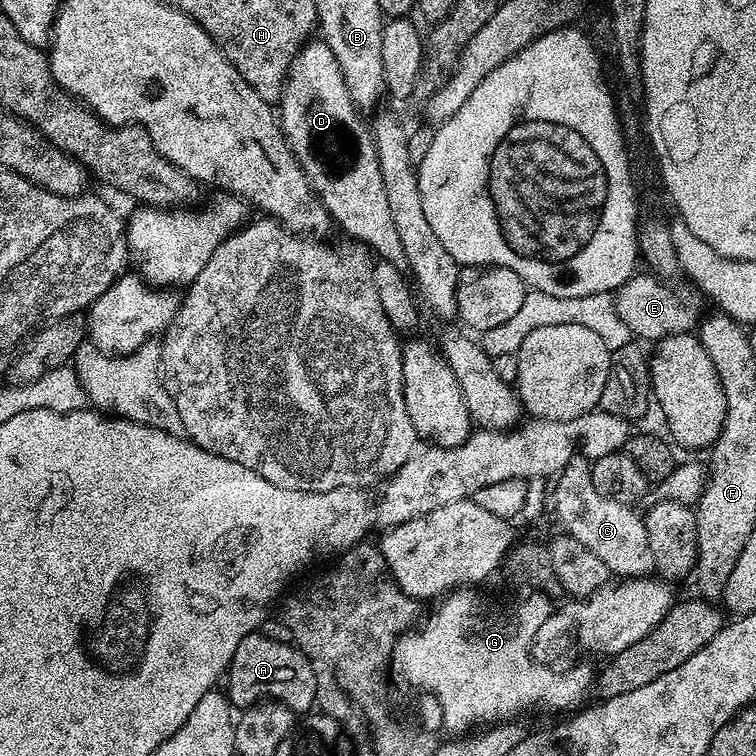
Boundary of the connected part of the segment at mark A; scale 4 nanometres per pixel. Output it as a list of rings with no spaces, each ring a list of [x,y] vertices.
[[[253,634],[238,642],[234,658],[226,673],[226,696],[237,709],[243,710],[267,699],[284,704],[294,714],[308,714],[316,704],[316,679],[308,657],[292,644],[274,642],[262,634]]]

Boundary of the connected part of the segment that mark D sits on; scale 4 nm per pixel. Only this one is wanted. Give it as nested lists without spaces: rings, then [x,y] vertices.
[[[319,38],[309,39],[292,59],[284,81],[284,92],[278,101],[278,119],[288,140],[290,150],[300,163],[301,170],[312,183],[312,190],[319,196],[328,211],[331,223],[344,231],[347,237],[367,245],[381,260],[388,260],[403,273],[408,272],[406,250],[398,238],[394,218],[390,218],[390,202],[386,198],[386,185],[382,183],[382,170],[376,153],[376,143],[367,119],[363,120],[361,109],[354,106],[350,90],[346,90],[346,78],[334,58],[334,50]]]

